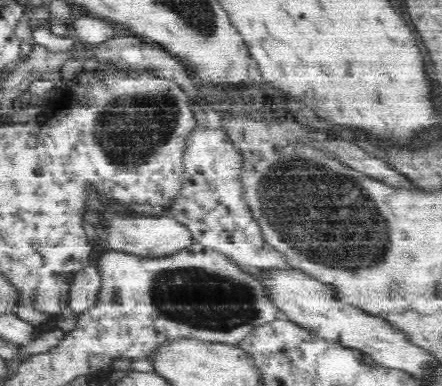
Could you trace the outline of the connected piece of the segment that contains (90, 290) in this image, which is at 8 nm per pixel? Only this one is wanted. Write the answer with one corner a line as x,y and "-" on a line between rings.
96,265
87,266
78,272
71,288
72,311
80,314
95,308
98,304
100,288
102,288
102,275
100,275
100,269

